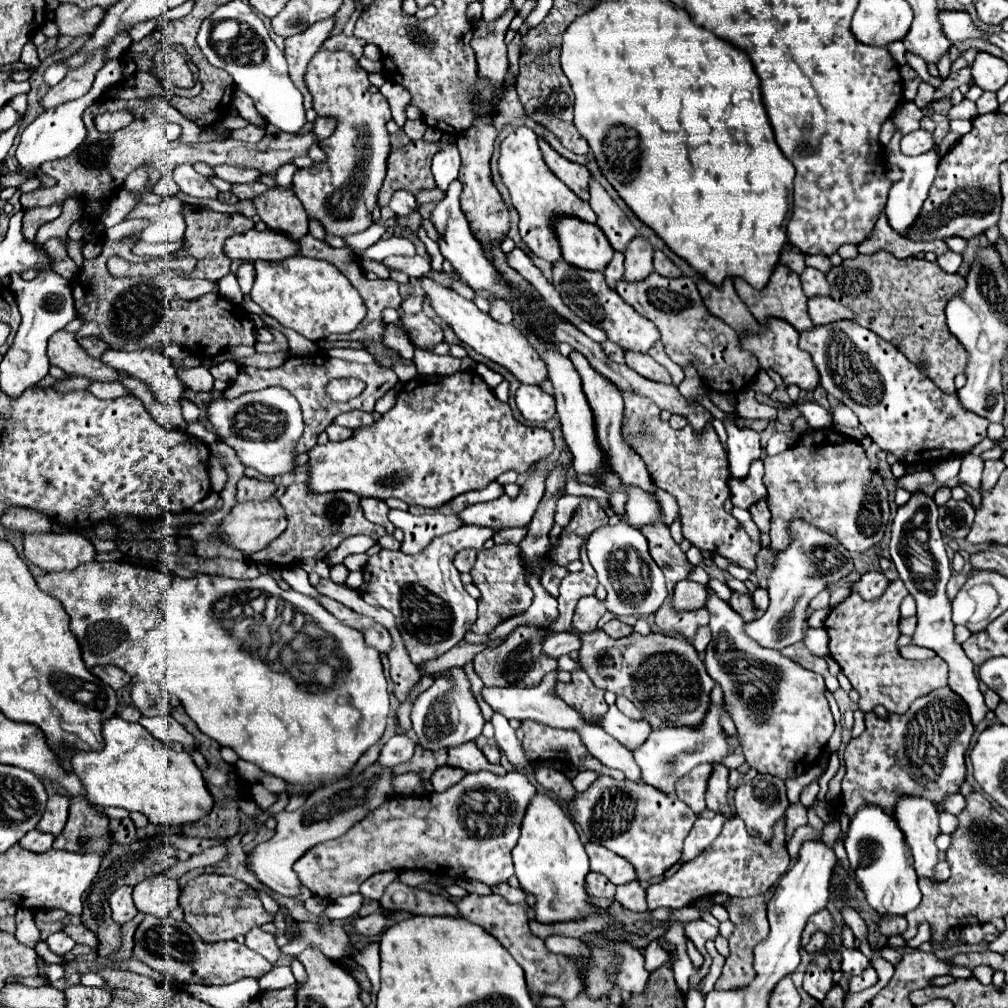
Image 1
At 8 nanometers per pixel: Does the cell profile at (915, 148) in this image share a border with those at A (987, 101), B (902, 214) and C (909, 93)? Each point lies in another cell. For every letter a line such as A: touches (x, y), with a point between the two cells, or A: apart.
A: apart
B: touches (908, 154)
C: apart

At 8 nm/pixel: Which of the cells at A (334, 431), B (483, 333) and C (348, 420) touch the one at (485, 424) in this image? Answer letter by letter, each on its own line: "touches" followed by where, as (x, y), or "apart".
A: touches (343, 439)
B: apart
C: touches (365, 427)

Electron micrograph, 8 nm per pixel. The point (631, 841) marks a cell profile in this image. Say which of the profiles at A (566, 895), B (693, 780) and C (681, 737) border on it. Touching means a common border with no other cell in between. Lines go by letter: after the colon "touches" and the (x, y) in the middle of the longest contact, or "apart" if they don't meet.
A: touches (572, 819)
B: touches (686, 804)
C: touches (658, 789)

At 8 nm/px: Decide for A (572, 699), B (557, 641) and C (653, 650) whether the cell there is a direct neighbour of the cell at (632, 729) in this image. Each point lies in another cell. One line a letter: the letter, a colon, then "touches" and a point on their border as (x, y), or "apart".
A: touches (604, 715)
B: apart
C: touches (648, 723)

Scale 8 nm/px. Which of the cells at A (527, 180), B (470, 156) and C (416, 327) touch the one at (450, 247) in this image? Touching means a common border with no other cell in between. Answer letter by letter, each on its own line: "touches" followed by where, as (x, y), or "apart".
A: apart
B: touches (468, 222)
C: apart

